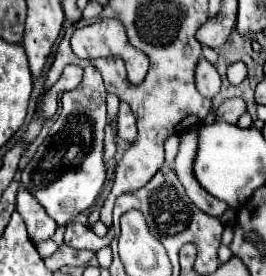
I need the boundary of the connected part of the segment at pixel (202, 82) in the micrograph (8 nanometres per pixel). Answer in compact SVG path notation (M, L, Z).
M199 59L197 67L195 67L195 81L197 81L197 89L203 97L213 99L220 92L221 78L217 69L207 61L207 59Z

